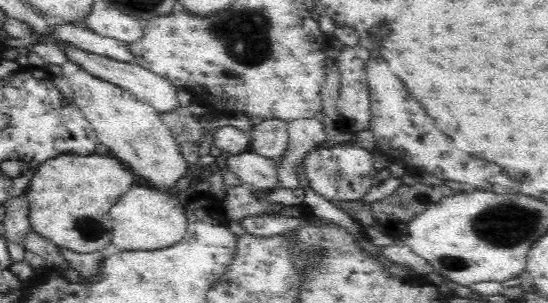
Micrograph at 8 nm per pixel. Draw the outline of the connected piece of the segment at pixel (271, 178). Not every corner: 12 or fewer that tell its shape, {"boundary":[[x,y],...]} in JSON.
{"boundary":[[228,155],[226,167],[252,190],[278,190],[276,159]]}

